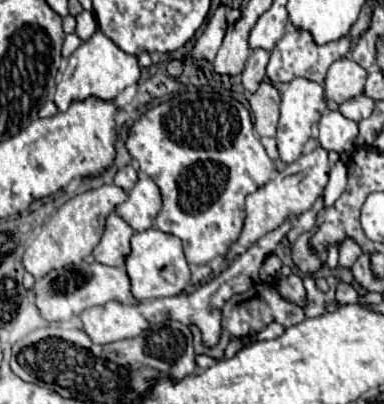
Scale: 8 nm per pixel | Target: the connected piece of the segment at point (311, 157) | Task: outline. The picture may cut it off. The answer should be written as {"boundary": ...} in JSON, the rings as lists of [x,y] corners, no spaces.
{"boundary":[[[318,147],[312,153],[302,155],[298,161],[290,163],[270,183],[266,183],[264,187],[260,187],[252,195],[248,195],[246,197],[246,221],[244,221],[244,229],[242,229],[242,235],[238,237],[238,241],[230,247],[228,257],[244,253],[260,237],[264,237],[266,233],[270,233],[276,227],[280,227],[288,217],[294,217],[294,215],[300,215],[300,213],[312,209],[314,201],[322,195],[322,191],[324,191],[324,187],[328,183],[328,173],[330,173],[328,153],[322,147]]]}

